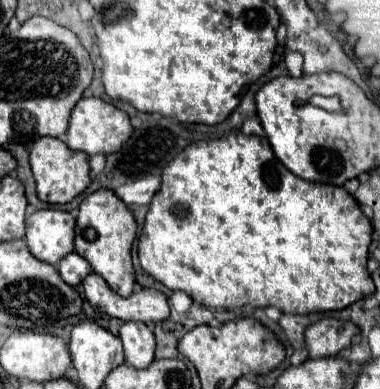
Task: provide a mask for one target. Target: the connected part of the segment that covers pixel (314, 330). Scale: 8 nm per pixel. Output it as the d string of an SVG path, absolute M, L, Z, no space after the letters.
M323 318L305 328L305 348L309 358L327 358L337 356L347 348L353 336L359 334L357 326L337 318Z

